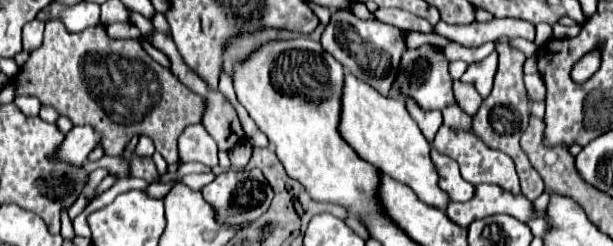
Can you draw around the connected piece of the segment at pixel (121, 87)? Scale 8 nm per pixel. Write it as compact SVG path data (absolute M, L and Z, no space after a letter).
M51 20L45 24L45 40L43 44L31 52L31 58L25 62L25 66L19 72L17 80L17 96L37 96L41 104L55 106L61 116L69 116L73 124L91 124L103 134L101 146L105 148L105 154L119 156L125 148L125 144L137 134L147 134L153 138L157 152L163 154L167 164L177 164L177 138L189 124L197 124L203 118L205 102L199 94L191 92L187 86L183 86L169 68L163 68L157 64L141 46L141 40L117 40L111 38L103 24L95 28L85 28L83 32L71 34L65 30L65 26L57 20Z

